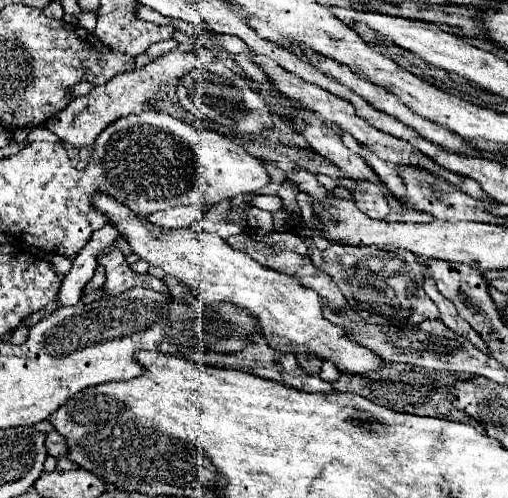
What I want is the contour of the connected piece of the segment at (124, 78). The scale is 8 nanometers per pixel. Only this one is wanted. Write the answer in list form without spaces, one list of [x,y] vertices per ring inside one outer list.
[[[169,52],[167,56],[161,56],[155,62],[145,64],[143,68],[137,68],[135,72],[123,72],[113,76],[107,84],[93,88],[87,96],[79,96],[75,98],[67,108],[63,108],[59,114],[55,114],[51,120],[47,120],[47,128],[59,136],[61,142],[67,142],[69,146],[81,150],[81,148],[89,148],[95,138],[99,136],[101,130],[105,130],[111,122],[115,122],[117,118],[123,118],[127,114],[135,114],[145,110],[145,106],[159,94],[161,86],[177,80],[179,76],[183,76],[183,72],[193,70],[197,64],[195,54],[181,54],[181,52]]]

